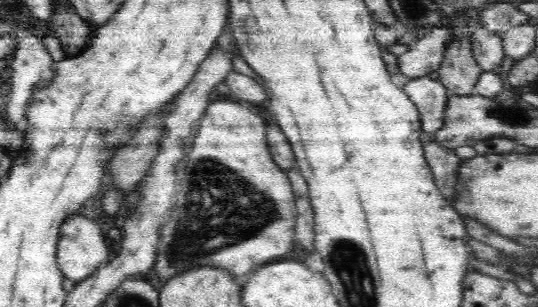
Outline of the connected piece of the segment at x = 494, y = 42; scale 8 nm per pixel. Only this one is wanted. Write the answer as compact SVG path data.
M472 28L471 31L472 55L480 68L483 71L499 71L505 57L501 34L486 28Z

